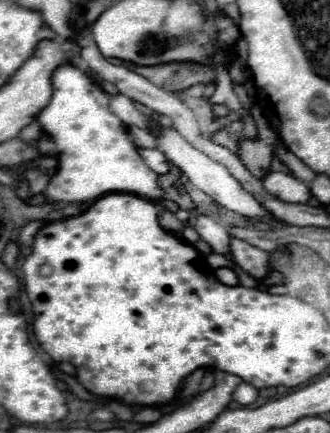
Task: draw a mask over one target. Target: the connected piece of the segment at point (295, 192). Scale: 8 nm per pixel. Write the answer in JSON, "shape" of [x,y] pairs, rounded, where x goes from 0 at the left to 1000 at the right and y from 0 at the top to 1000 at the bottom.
{"shape":[[[815,397],[797,411],[797,430],[809,443],[833,448],[858,467],[888,467],[888,471],[924,471],[942,457],[942,439],[924,420],[900,416],[894,406],[870,397]]]}

